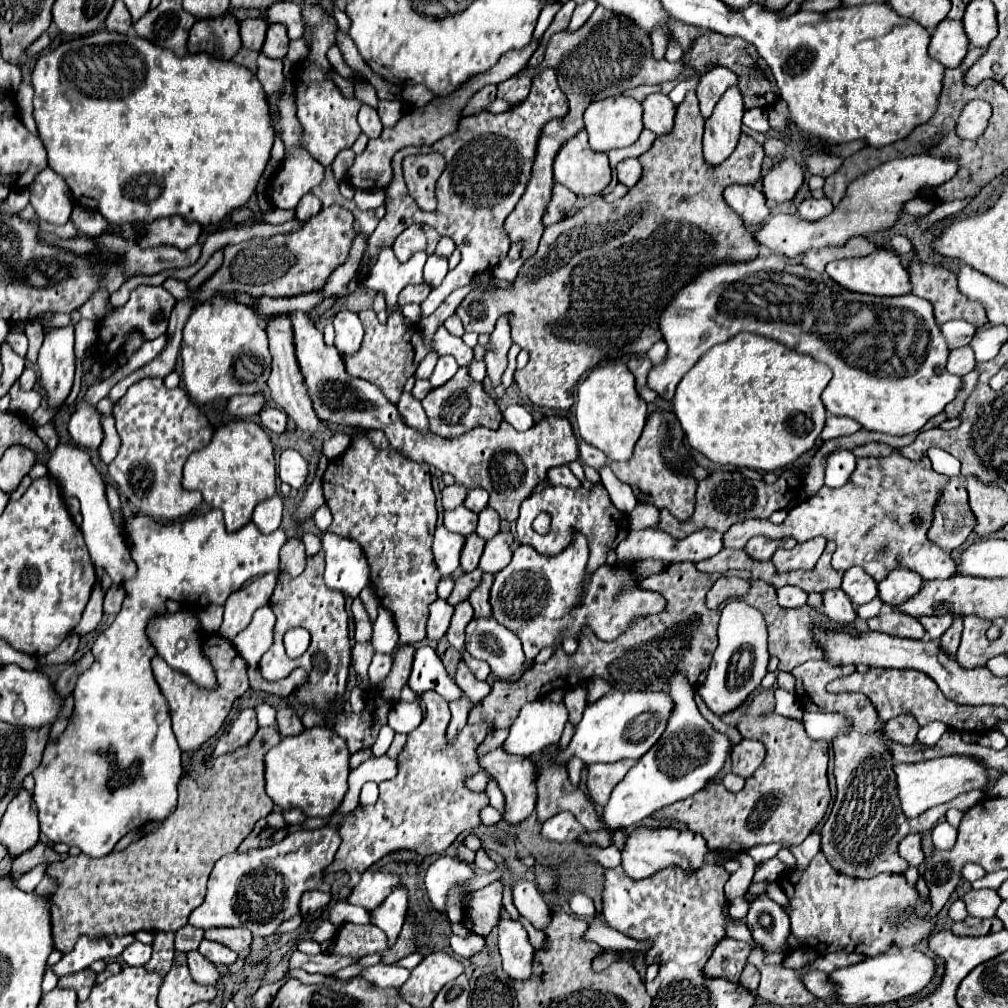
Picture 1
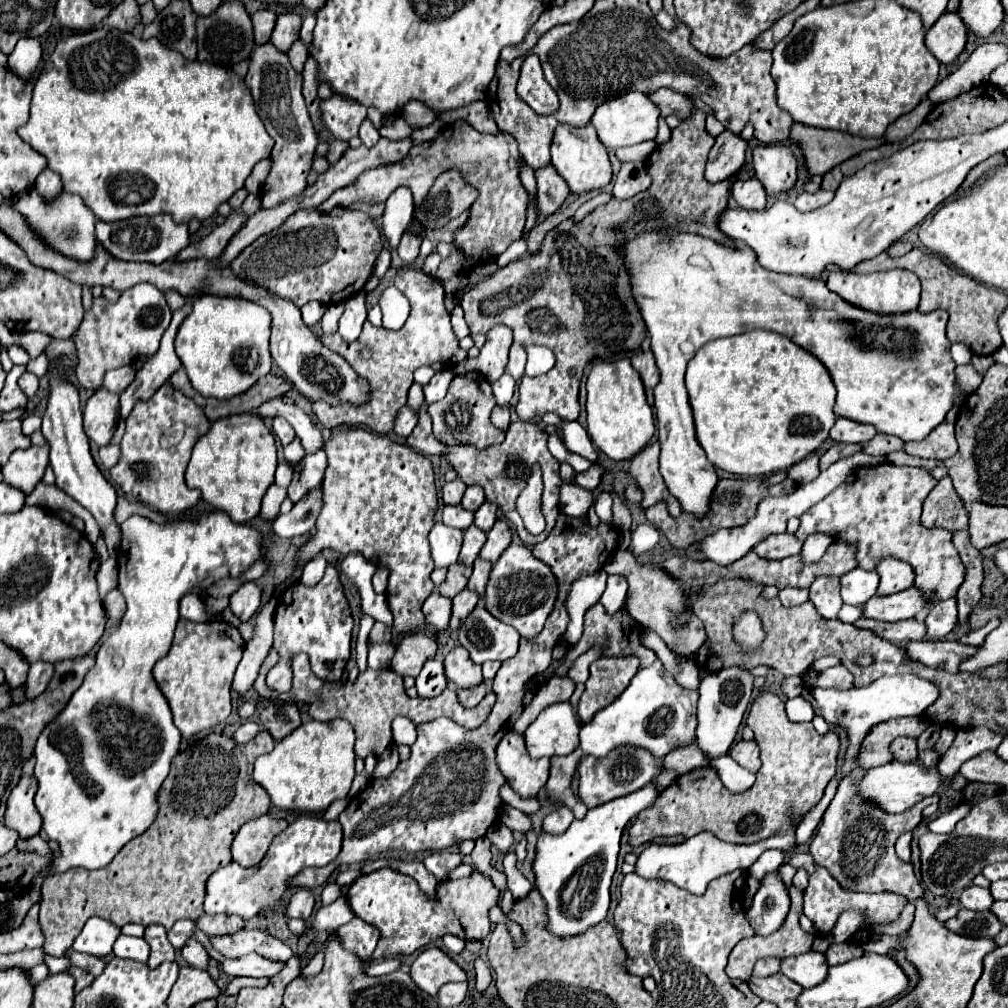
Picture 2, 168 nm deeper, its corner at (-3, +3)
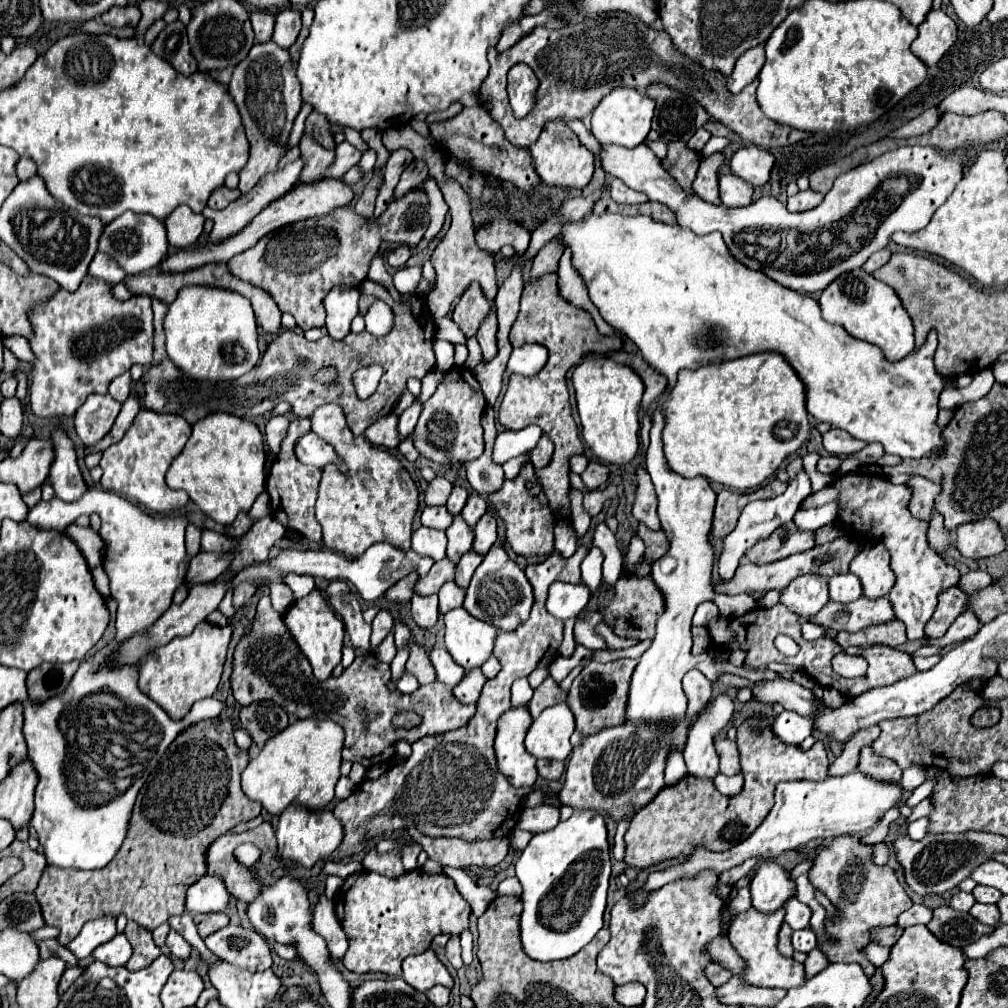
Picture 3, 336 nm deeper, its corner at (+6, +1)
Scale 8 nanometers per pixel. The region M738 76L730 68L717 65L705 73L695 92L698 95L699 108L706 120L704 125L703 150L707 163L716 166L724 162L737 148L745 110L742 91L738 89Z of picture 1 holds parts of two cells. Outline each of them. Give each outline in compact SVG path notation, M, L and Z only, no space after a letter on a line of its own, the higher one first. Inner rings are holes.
M717 65L712 70L705 73L700 80L695 92L698 95L699 108L702 116L708 118L717 105L720 96L729 86L735 86L739 82L738 76L730 68Z
M738 85L729 86L720 96L712 114L705 118L703 150L707 163L724 162L737 148L747 108Z

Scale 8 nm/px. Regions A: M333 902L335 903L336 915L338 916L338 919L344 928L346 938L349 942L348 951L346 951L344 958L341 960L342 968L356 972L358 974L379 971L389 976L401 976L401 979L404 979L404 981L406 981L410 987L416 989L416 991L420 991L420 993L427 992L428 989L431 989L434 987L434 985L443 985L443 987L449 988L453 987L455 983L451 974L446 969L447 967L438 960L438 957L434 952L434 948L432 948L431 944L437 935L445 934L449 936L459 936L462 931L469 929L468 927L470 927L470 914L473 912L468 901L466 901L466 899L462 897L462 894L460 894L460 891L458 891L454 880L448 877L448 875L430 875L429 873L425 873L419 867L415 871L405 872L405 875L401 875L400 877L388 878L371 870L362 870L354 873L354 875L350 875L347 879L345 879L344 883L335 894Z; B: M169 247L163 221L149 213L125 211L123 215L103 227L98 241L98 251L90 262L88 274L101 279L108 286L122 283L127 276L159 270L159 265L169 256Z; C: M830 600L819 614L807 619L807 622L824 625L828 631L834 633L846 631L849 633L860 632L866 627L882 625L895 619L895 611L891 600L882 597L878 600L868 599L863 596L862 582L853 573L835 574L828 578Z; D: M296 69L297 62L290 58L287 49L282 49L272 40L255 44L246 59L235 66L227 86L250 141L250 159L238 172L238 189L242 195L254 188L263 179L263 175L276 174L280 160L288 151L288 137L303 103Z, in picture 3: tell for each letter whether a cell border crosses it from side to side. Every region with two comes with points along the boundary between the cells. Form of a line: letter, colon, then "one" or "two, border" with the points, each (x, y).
A: two, border (431, 947), (417, 954), (409, 955), (401, 963), (401, 975)
B: two, border (98, 251), (113, 258), (127, 275)
C: two, border (863, 596), (850, 602), (831, 601)
D: one

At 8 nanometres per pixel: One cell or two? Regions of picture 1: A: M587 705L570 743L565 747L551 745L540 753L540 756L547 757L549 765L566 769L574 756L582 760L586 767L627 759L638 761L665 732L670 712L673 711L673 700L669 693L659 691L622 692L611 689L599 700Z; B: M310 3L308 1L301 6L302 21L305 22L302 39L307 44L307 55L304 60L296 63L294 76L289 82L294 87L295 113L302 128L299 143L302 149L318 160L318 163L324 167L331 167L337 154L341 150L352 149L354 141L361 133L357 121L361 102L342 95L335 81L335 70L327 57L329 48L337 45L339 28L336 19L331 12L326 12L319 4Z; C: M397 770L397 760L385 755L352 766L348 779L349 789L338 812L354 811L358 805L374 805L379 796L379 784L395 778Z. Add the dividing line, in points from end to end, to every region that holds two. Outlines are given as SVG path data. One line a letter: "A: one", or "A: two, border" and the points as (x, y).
A: one
B: one
C: two, border (378, 785), (368, 780), (359, 791), (359, 804)

